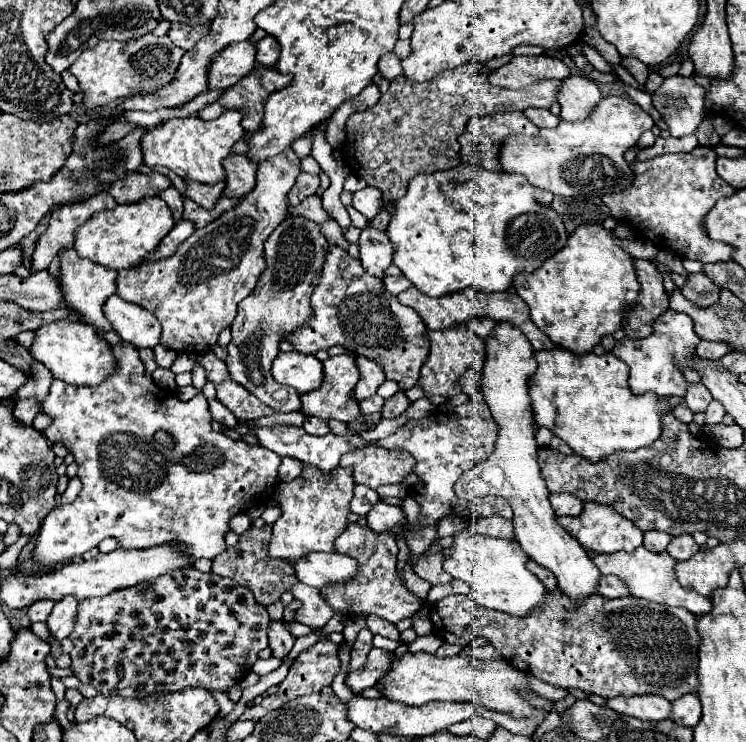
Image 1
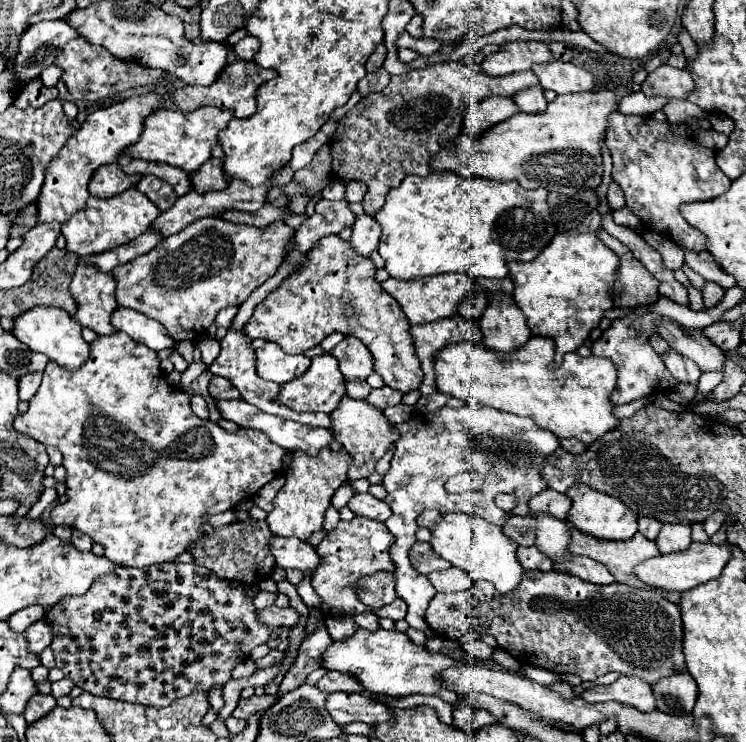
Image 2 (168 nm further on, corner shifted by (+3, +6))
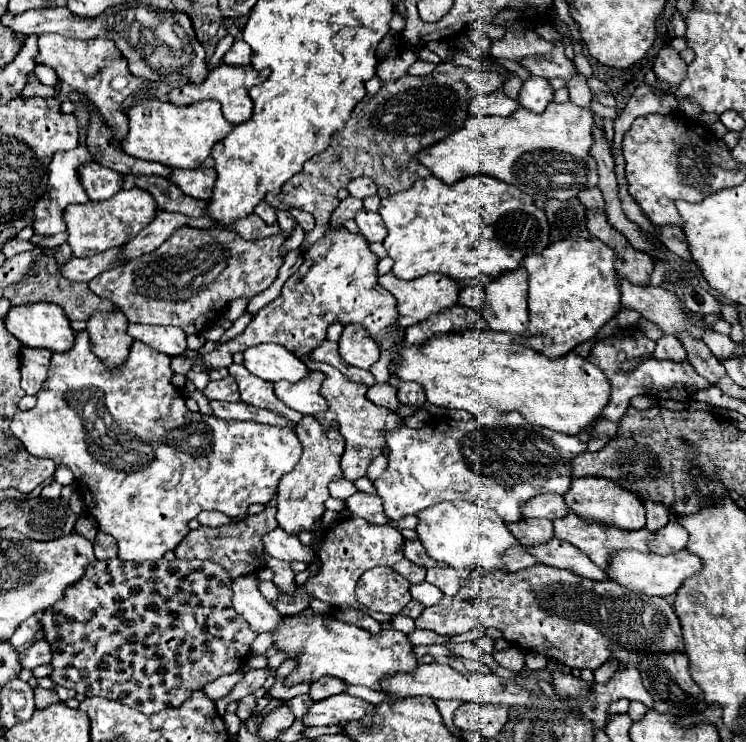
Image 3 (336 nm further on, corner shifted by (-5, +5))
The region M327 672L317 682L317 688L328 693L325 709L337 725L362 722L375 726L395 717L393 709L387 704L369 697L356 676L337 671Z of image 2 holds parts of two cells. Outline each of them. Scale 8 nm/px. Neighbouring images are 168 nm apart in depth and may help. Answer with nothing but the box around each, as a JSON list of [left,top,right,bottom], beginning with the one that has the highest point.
[[317,671,365,694],[325,692,395,726]]

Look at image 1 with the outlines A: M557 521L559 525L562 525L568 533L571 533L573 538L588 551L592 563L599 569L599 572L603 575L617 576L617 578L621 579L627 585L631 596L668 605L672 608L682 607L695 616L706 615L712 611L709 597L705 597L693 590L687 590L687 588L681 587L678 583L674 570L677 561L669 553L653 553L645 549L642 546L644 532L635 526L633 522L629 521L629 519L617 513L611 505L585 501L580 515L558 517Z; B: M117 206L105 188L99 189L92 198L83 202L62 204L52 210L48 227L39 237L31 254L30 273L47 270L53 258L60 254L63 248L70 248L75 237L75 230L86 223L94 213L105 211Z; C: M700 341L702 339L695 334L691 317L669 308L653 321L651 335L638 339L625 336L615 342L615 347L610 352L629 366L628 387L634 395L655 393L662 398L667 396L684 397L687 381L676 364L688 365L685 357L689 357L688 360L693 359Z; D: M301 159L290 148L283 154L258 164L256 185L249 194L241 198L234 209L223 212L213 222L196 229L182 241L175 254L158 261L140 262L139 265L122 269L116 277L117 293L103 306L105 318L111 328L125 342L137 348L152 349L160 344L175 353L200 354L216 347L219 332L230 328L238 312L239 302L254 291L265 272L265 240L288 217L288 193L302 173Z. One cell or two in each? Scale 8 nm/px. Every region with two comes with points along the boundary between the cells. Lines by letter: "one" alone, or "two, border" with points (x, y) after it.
A: two, border (641, 546), (637, 546), (630, 551), (612, 553), (588, 552)
B: one
C: one
D: two, border (116, 294), (128, 302), (133, 302), (148, 310), (160, 322), (161, 343)

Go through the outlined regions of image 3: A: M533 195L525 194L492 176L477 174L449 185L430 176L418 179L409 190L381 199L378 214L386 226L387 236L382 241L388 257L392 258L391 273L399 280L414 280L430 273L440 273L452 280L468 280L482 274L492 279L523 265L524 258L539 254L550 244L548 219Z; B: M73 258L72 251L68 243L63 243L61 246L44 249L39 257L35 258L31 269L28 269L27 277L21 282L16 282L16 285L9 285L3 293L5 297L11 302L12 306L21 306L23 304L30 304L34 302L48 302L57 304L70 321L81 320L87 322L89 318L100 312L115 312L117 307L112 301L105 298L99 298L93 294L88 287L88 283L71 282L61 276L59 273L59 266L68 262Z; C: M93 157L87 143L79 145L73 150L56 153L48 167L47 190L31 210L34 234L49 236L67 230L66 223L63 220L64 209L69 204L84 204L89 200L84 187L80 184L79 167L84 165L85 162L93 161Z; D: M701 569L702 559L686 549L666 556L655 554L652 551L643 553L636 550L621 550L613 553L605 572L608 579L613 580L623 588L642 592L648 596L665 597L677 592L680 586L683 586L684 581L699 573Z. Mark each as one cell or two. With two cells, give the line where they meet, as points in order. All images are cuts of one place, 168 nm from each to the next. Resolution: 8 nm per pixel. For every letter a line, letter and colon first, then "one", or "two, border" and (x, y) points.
A: one
B: one
C: one
D: one

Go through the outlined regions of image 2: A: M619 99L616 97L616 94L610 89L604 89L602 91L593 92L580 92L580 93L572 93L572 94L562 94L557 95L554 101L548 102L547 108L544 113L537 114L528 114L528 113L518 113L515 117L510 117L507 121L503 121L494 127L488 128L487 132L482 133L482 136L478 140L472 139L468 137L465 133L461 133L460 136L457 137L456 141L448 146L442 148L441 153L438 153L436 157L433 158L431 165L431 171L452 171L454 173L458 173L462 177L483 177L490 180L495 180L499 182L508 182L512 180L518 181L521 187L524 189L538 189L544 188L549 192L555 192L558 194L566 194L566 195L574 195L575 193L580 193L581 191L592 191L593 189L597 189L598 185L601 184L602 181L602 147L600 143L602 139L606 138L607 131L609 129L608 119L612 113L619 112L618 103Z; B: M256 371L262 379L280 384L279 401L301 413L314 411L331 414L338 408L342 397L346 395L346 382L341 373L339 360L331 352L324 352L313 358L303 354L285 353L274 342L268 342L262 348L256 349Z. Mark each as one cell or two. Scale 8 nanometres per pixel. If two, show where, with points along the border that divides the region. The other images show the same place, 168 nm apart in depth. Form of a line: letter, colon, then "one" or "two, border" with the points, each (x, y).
A: one
B: two, border (311, 358), (307, 369), (302, 374), (280, 384)

